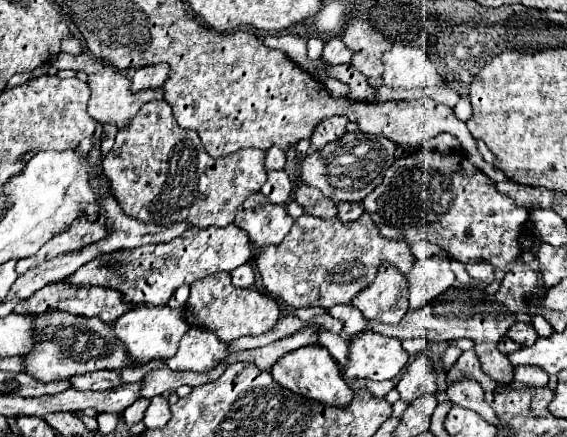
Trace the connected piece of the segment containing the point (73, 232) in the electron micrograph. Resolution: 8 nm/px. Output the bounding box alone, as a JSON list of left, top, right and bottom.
[16,216,108,276]

